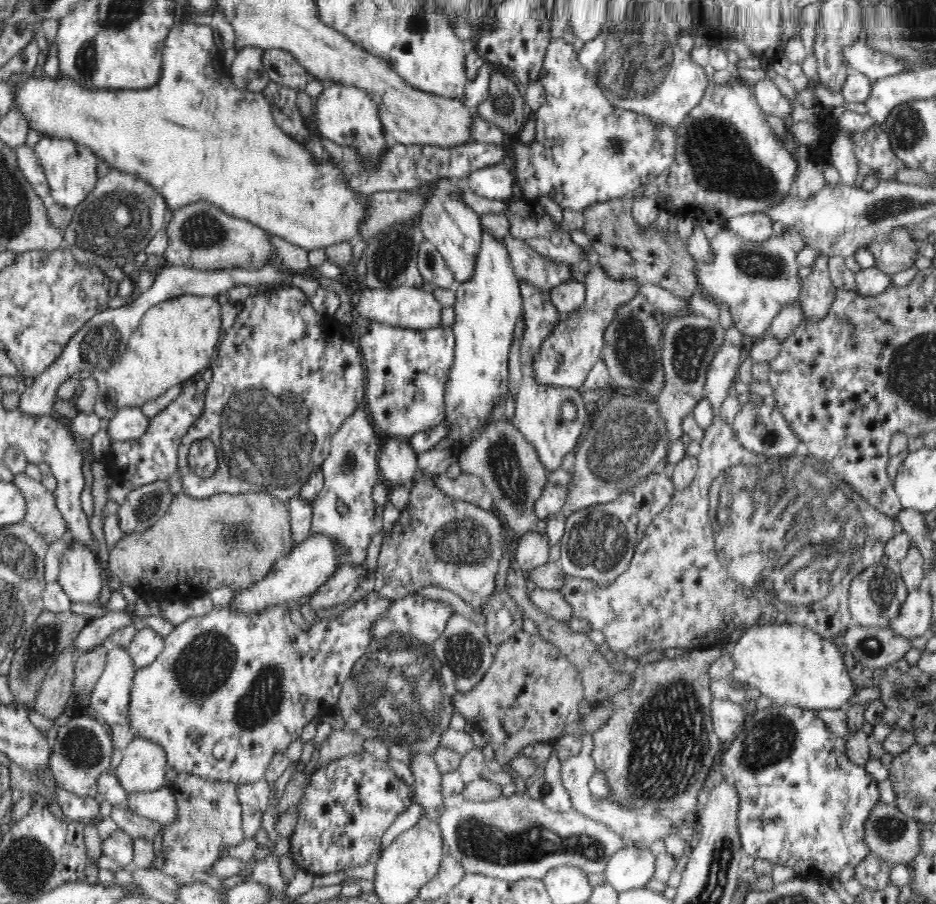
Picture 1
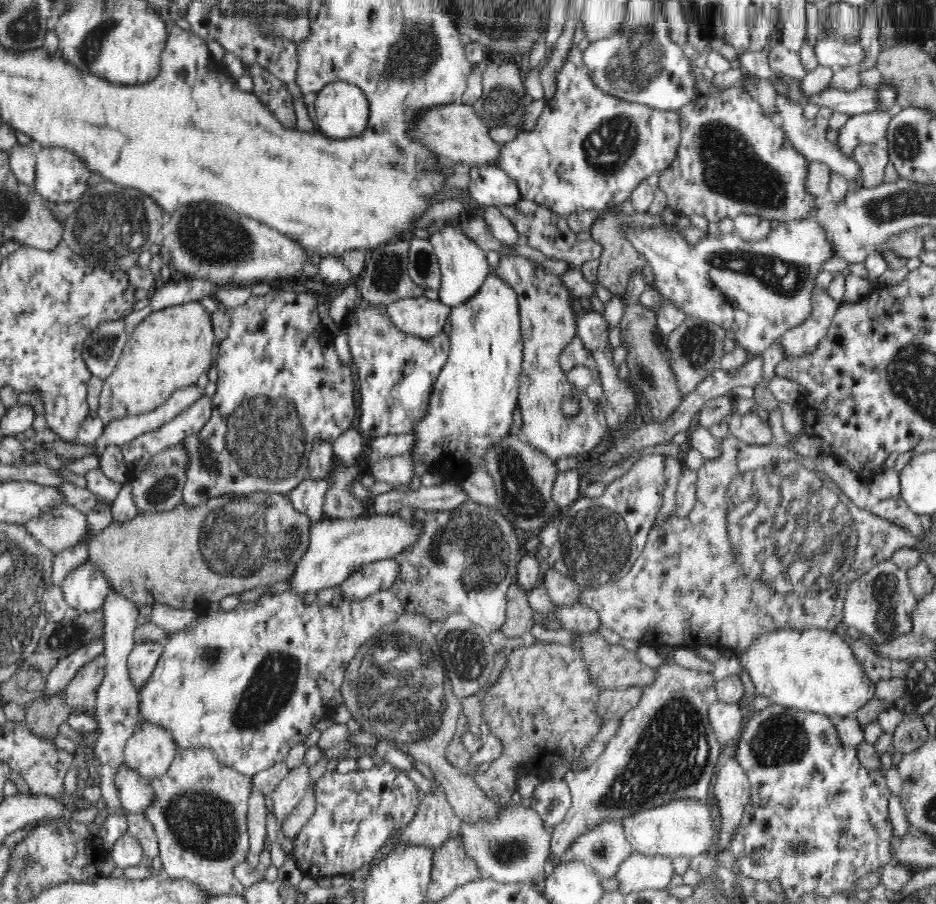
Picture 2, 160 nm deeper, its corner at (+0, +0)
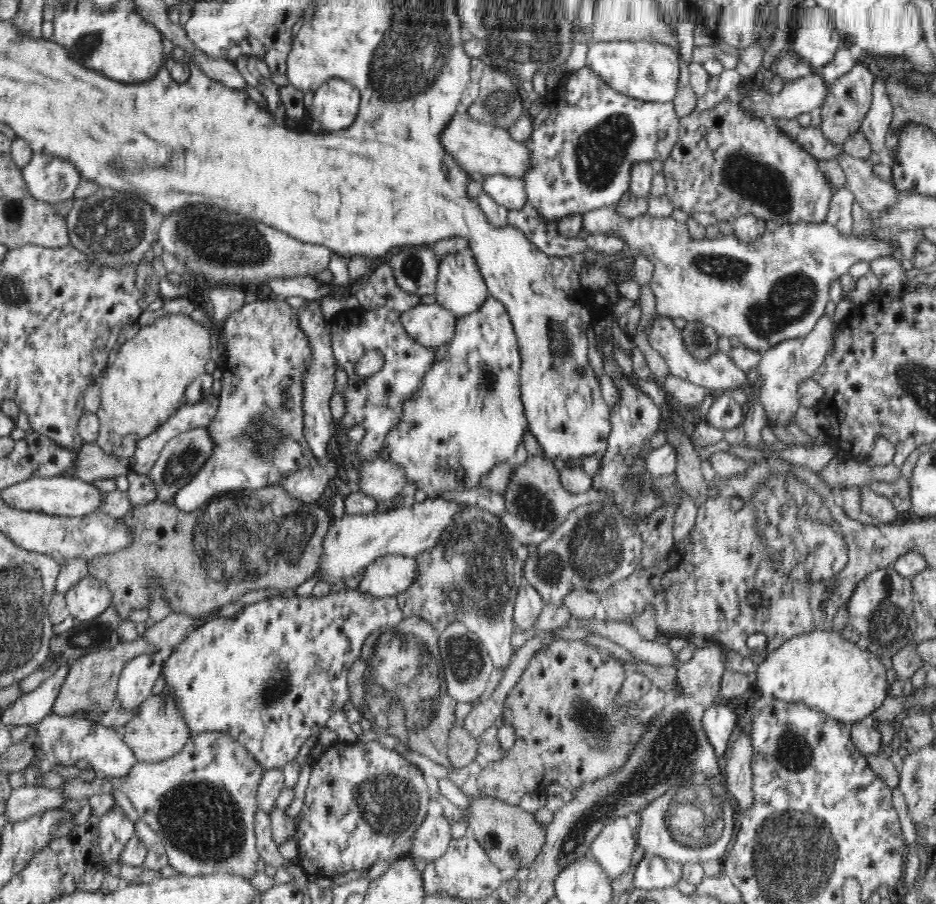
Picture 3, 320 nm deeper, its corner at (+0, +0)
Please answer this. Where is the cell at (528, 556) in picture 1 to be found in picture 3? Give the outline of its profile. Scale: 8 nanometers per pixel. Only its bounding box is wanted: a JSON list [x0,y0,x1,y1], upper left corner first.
[513,583,544,632]

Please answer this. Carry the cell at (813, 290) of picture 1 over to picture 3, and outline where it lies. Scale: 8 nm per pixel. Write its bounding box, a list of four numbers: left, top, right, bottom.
[754,314,834,429]

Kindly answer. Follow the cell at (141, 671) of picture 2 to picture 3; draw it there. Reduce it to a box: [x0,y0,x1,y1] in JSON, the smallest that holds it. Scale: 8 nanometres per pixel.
[116,650,167,710]

